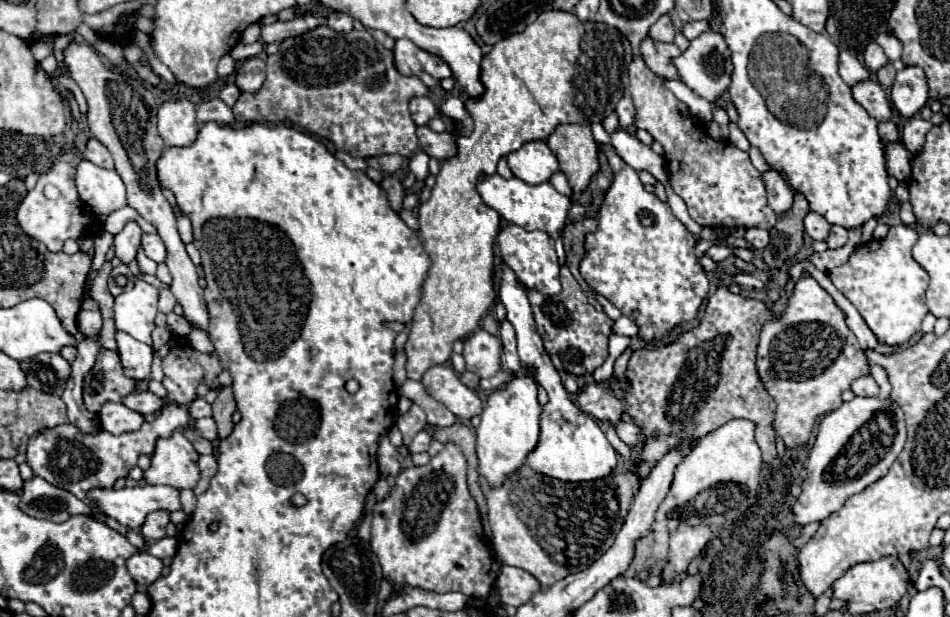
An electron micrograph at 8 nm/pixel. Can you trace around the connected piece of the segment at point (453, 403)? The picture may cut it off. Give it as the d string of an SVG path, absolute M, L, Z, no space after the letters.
M435 365L421 379L427 393L443 403L459 419L471 419L483 411L479 395L459 381L459 375L449 365Z

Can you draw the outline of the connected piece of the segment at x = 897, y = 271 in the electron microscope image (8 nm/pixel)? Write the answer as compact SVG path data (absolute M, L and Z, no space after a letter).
M909 225L891 227L885 239L859 245L847 263L829 273L835 287L859 309L879 343L905 345L921 329L921 321L929 313L927 305L921 301L925 299L929 275L911 257L917 239L919 233Z

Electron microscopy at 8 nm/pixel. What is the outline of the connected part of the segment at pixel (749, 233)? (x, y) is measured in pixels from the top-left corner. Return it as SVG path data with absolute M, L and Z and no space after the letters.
M747 229L745 239L753 245L753 249L765 249L769 243L769 231L765 229Z

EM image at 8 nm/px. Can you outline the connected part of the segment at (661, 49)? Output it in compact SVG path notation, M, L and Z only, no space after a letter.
M649 35L643 39L643 59L647 63L647 67L661 77L669 77L669 79L677 79L677 71L675 65L671 63L673 57L677 57L681 51L671 43L655 43Z

